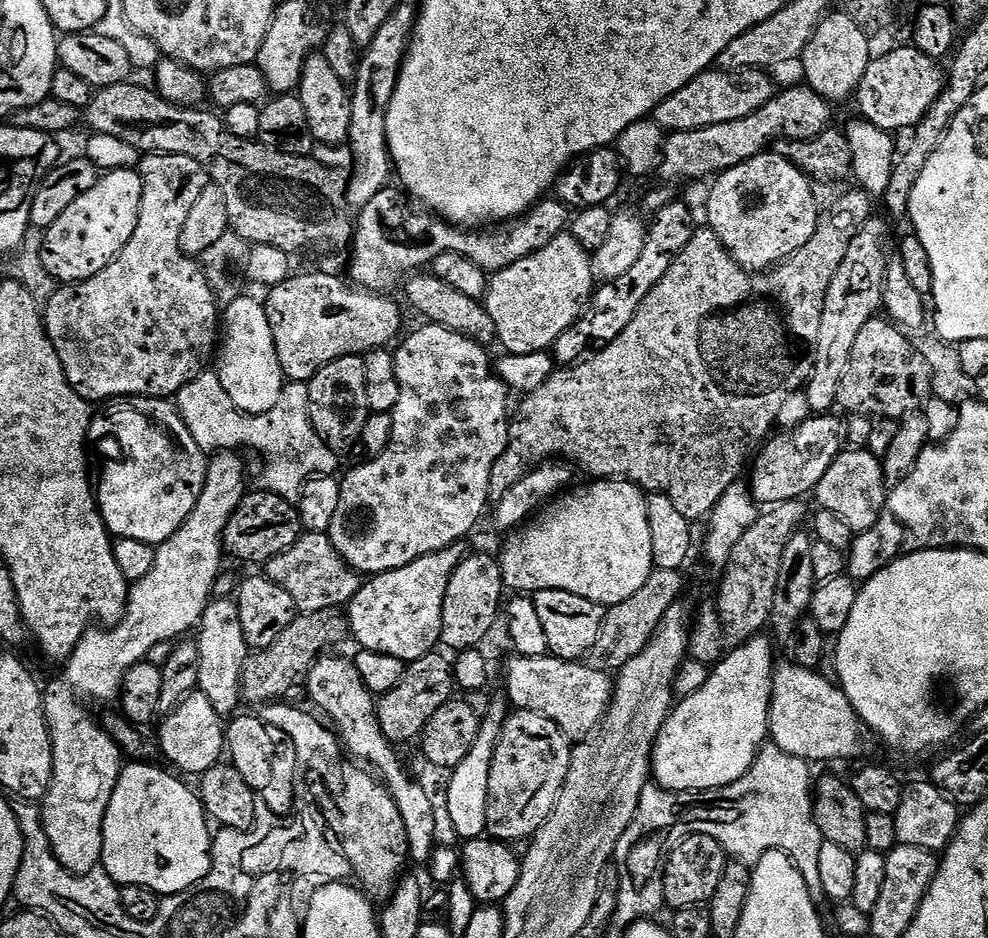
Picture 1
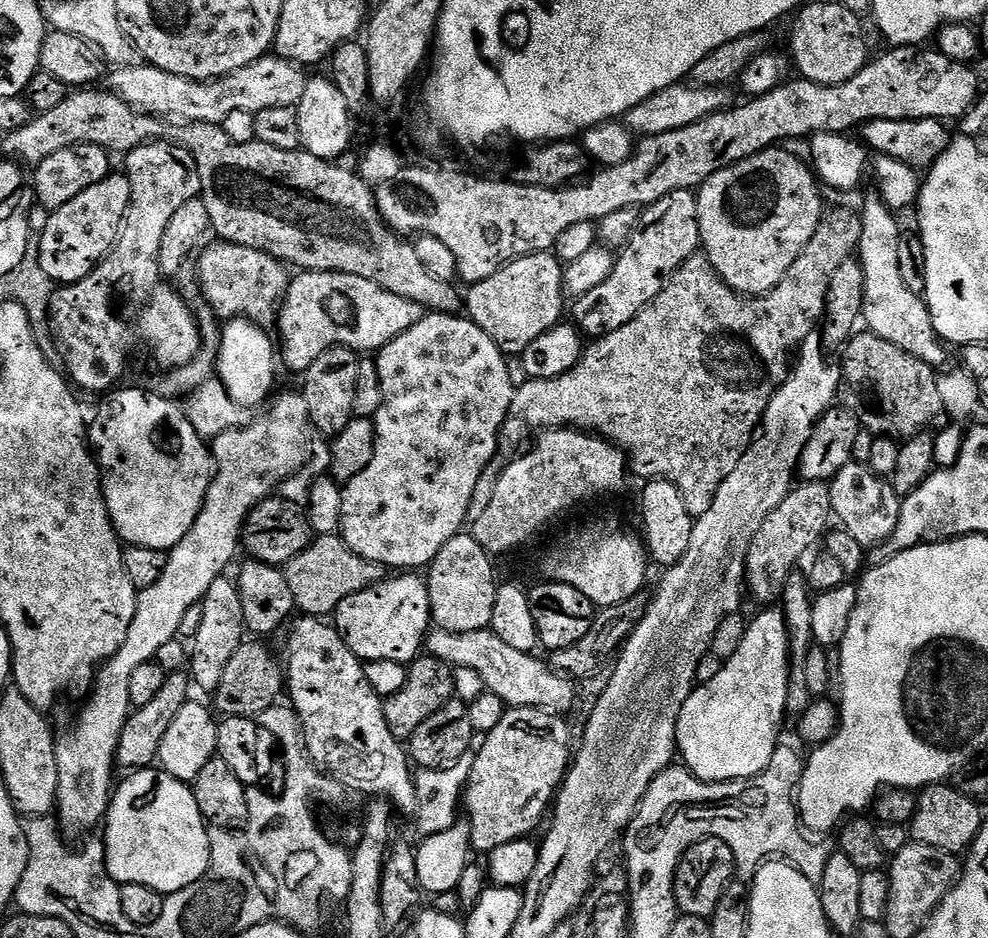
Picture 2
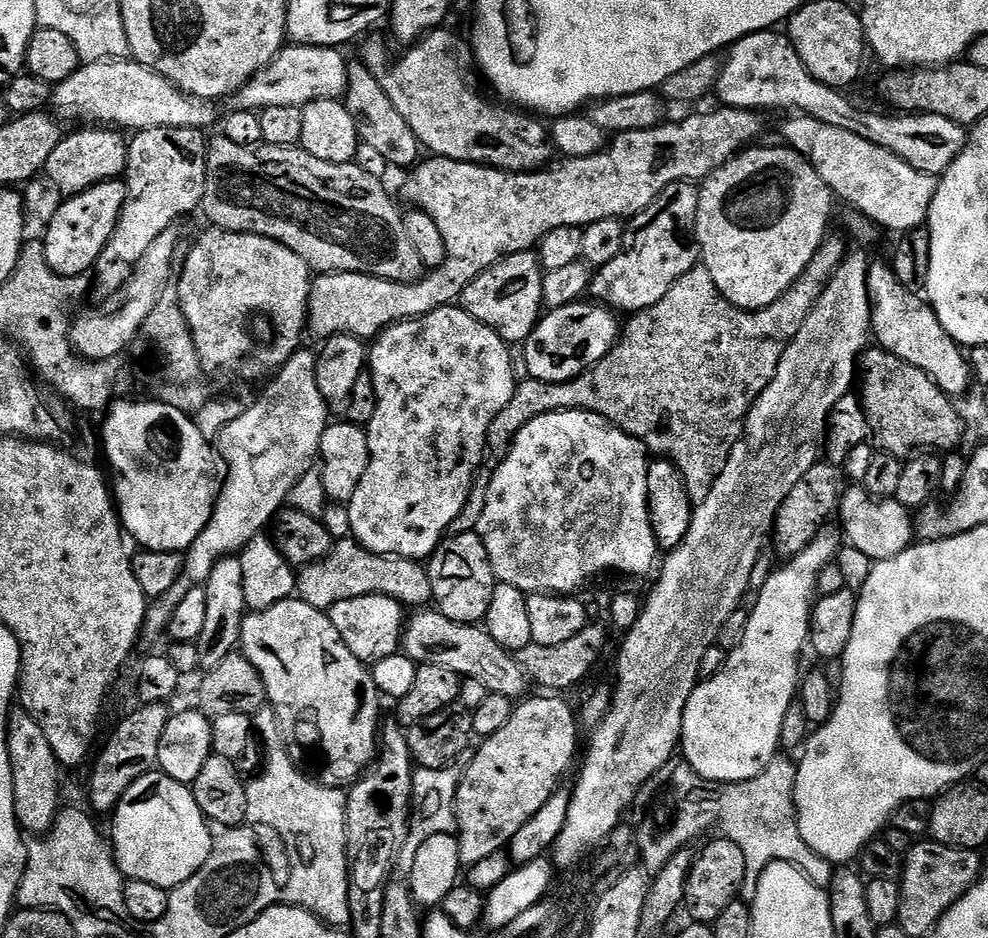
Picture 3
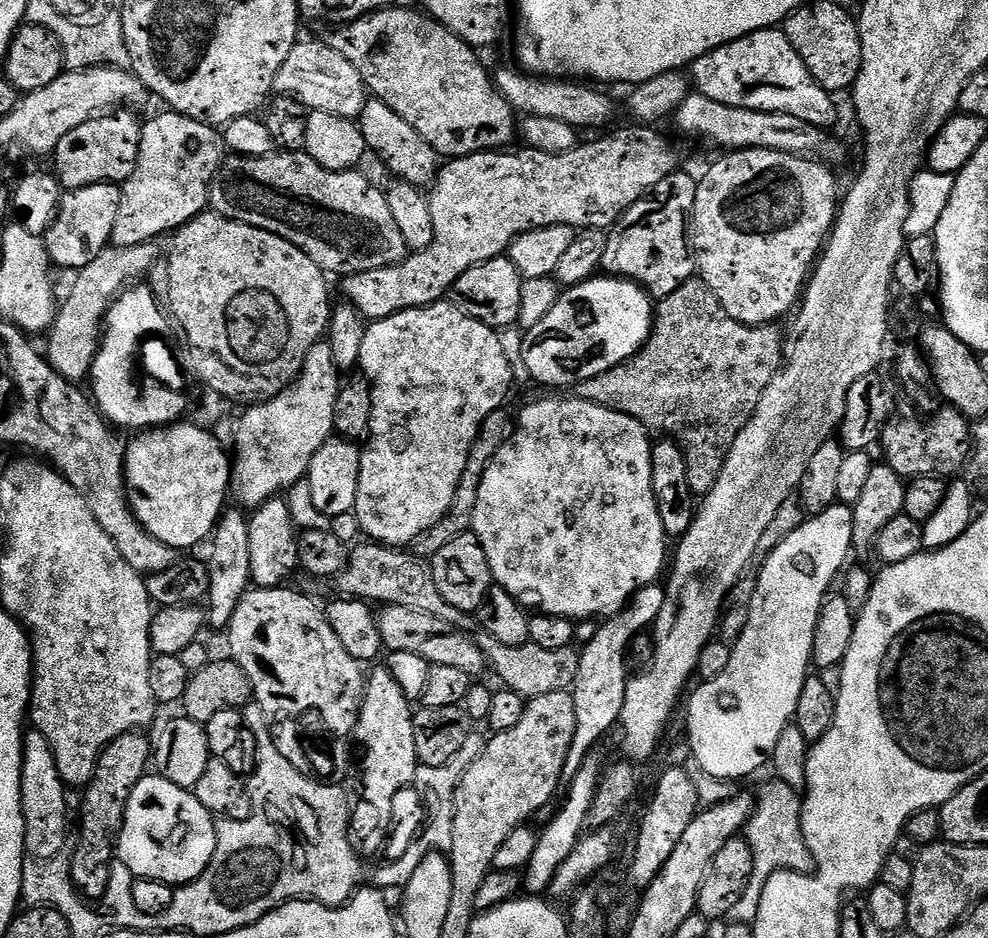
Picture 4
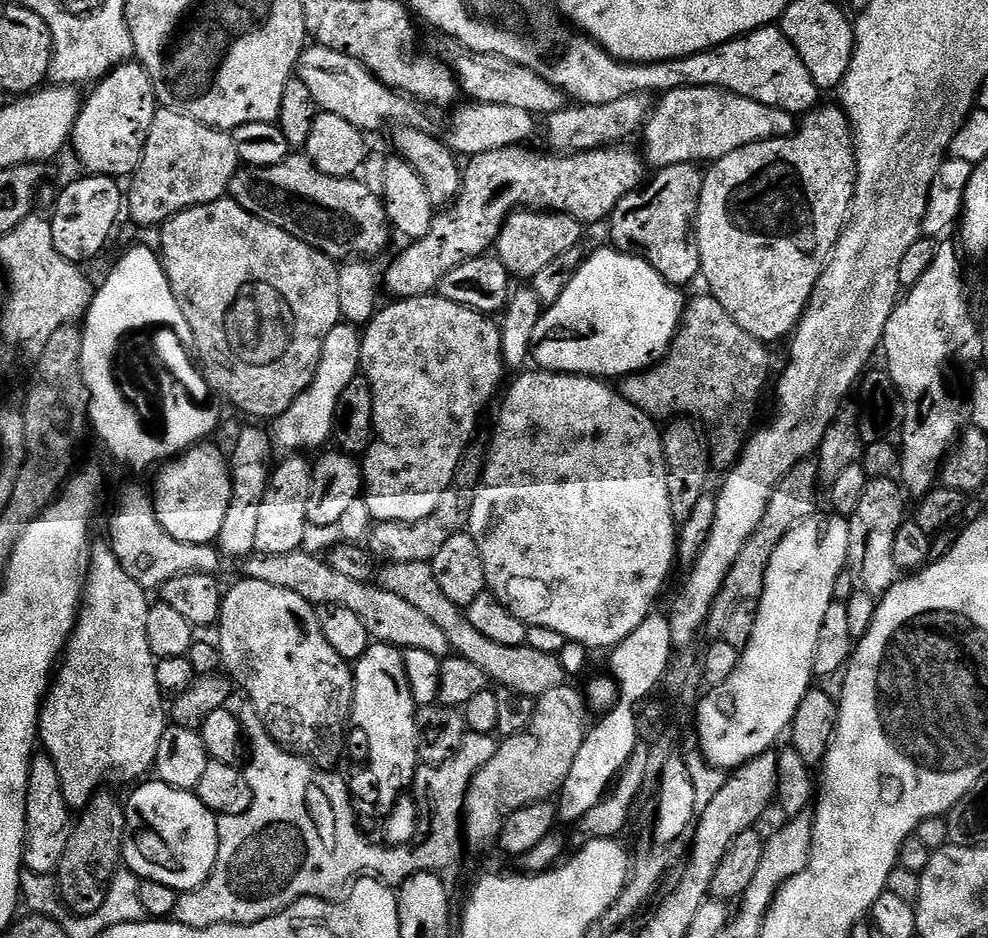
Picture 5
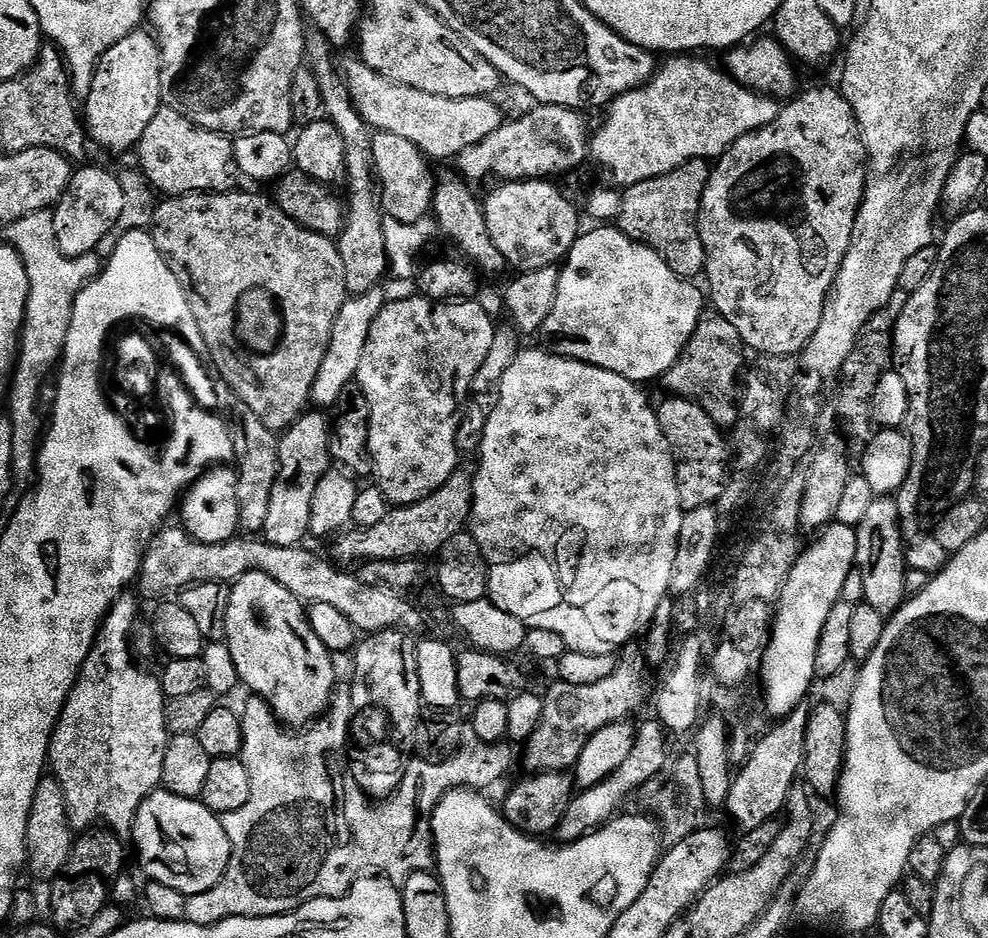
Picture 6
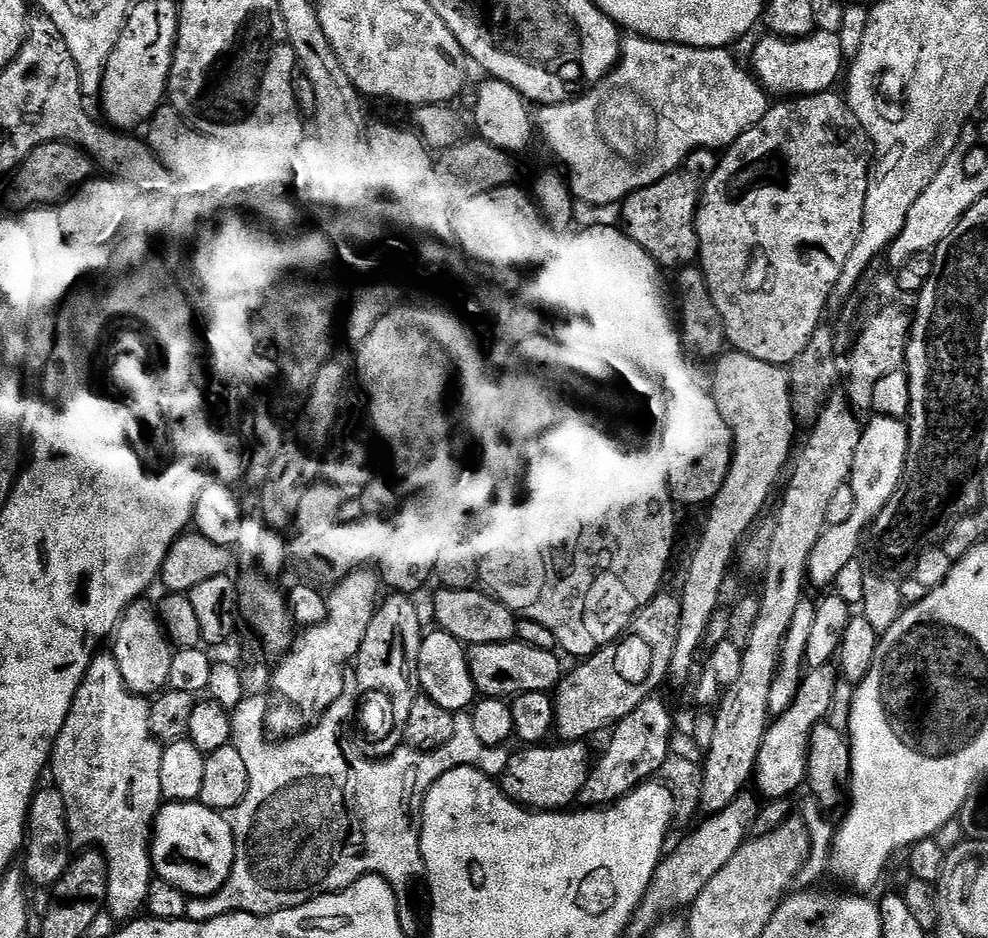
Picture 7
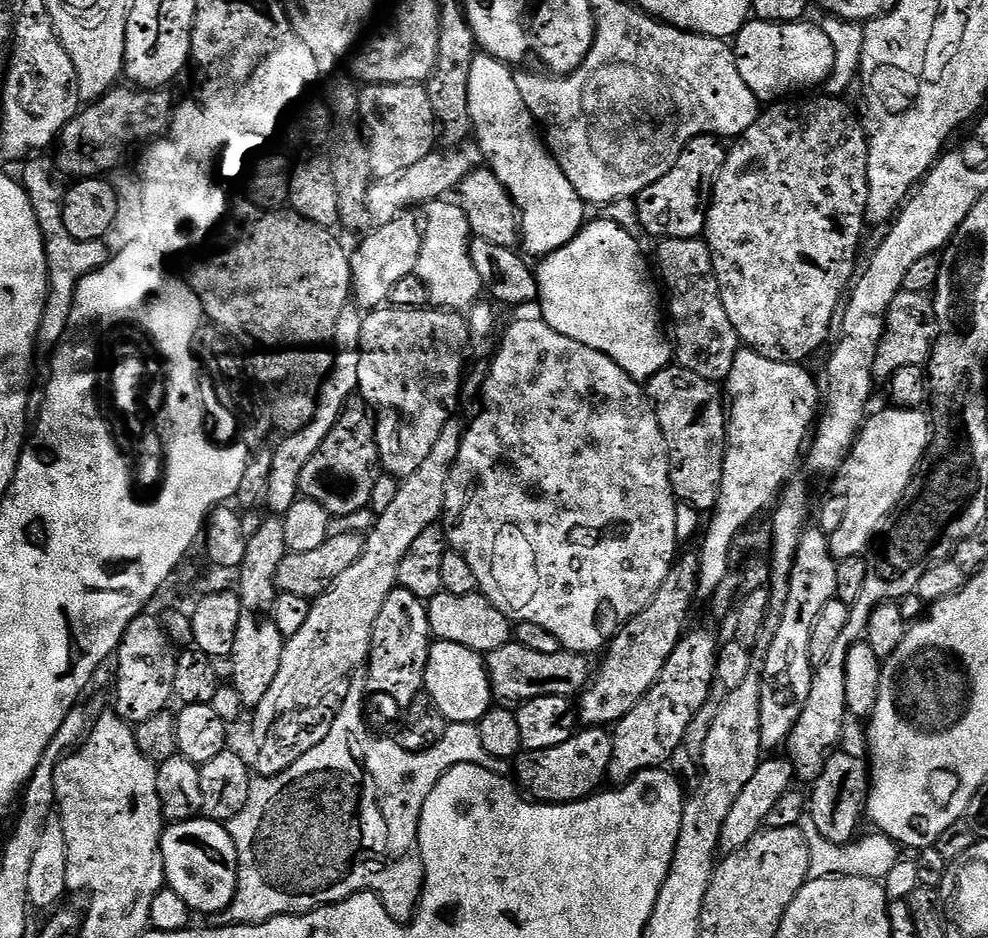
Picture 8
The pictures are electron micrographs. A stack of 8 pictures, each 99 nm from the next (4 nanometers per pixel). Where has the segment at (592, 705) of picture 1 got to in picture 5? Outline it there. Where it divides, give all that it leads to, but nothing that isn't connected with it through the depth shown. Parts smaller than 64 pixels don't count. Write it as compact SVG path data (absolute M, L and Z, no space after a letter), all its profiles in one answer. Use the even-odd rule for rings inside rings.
M308 550L291 552L290 554L274 554L261 556L253 554L243 561L243 575L250 580L270 582L270 586L282 586L282 590L294 590L298 598L302 598L313 606L338 606L358 614L362 618L362 626L366 626L369 637L378 644L393 644L401 650L426 650L429 654L444 658L450 649L446 642L446 634L442 626L434 626L418 606L410 606L398 594L390 594L390 590L381 588L375 583L359 584L354 578L346 578L329 566L327 559L311 556Z

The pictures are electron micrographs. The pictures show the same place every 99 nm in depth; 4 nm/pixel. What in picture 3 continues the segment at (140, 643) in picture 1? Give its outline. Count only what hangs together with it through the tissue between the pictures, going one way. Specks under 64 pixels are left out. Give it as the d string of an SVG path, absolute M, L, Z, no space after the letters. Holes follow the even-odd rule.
M296 352L265 384L268 385L256 404L249 403L243 414L220 431L218 451L224 458L226 475L214 514L206 530L188 547L180 581L149 607L144 619L145 637L163 633L183 596L191 588L203 585L223 556L243 552L254 537L265 531L268 523L269 527L277 519L294 486L317 463L320 435L329 426L330 409L322 398L322 390L318 390L316 352Z

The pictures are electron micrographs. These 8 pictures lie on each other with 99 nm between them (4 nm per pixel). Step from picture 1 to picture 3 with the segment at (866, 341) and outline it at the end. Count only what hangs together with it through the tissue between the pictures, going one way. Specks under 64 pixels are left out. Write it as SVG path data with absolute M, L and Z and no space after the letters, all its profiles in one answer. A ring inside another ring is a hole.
M873 346L871 348L869 347L858 360L860 371L858 395L868 419L871 443L879 451L897 456L902 462L917 454L927 453L929 450L936 454L947 454L959 449L961 447L959 444L963 445L965 443L966 429L962 418L958 414L953 397L944 393L931 377L918 367L912 366L910 362L896 357L882 347Z

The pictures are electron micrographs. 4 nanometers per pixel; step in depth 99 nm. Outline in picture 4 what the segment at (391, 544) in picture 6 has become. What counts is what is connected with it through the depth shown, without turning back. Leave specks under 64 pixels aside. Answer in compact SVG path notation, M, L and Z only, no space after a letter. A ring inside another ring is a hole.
M504 410L495 412L494 414L490 414L490 418L486 418L486 422L482 422L480 433L474 442L472 453L468 459L468 465L462 474L462 482L456 491L452 508L442 518L442 522L438 522L430 530L426 530L410 545L411 551L415 552L416 555L430 558L434 554L438 554L438 550L442 550L442 546L450 546L450 542L454 542L454 538L462 538L472 532L474 506L478 506L478 490L484 477L484 470L494 458L497 450L507 442L512 434L514 420L511 415L508 417L506 413L507 411Z

